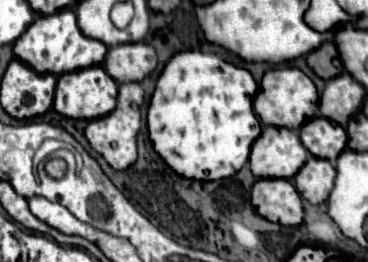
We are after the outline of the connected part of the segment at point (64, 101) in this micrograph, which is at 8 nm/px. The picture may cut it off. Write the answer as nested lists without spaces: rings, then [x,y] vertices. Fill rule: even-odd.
[[[91,66],[87,70],[77,70],[71,74],[61,74],[57,80],[55,90],[55,110],[67,118],[81,118],[81,120],[95,120],[107,116],[117,102],[117,82],[101,68]]]

